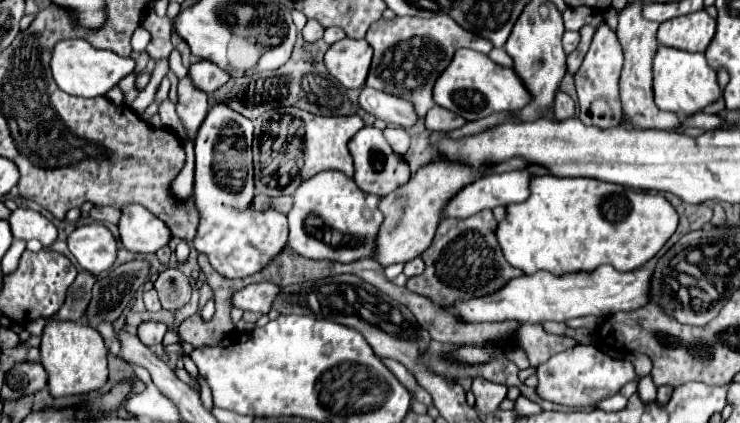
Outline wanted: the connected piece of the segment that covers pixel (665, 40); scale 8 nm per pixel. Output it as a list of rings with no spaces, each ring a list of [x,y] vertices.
[[[705,11],[683,15],[661,23],[657,31],[659,45],[675,47],[683,51],[703,53],[715,35],[715,19]]]

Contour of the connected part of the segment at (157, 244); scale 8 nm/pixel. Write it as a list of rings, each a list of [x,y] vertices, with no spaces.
[[[127,205],[121,209],[123,217],[119,221],[119,235],[125,249],[133,253],[157,253],[161,247],[169,245],[171,231],[167,223],[157,219],[141,205]]]

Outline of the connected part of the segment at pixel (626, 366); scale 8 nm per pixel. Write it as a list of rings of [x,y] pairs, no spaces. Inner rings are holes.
[[[575,345],[563,353],[553,355],[547,363],[539,365],[537,377],[539,397],[569,407],[593,407],[601,399],[619,393],[625,383],[639,381],[633,365],[627,359],[617,361],[593,345]]]

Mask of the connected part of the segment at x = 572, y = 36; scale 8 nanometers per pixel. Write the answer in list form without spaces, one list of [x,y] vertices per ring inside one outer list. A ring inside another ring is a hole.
[[[565,31],[565,35],[563,35],[563,49],[565,49],[565,53],[567,55],[573,53],[577,49],[577,45],[579,45],[579,33],[577,31]]]

